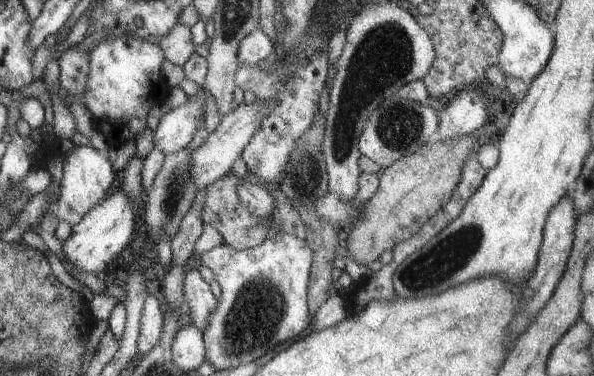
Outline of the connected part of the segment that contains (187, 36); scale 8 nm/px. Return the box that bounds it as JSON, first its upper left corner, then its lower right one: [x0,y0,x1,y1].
[159,23,195,66]

